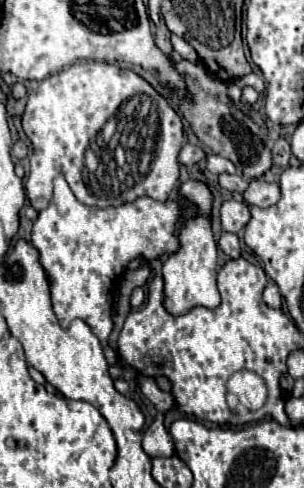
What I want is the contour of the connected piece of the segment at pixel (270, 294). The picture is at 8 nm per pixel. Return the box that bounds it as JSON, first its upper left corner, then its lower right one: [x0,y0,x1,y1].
[264,281,282,307]

